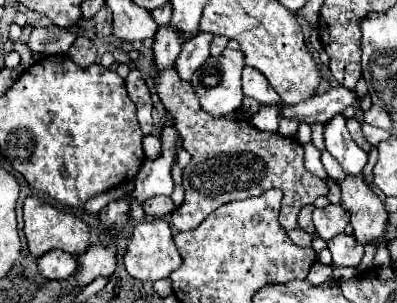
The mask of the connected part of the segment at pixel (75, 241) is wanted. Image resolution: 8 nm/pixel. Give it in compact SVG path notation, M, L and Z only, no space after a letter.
M30 195L24 201L24 233L28 239L28 251L34 257L42 257L44 253L48 253L52 249L62 249L72 255L80 255L90 245L90 231L82 219L74 217L72 213L56 209L50 203L44 203L36 195Z

